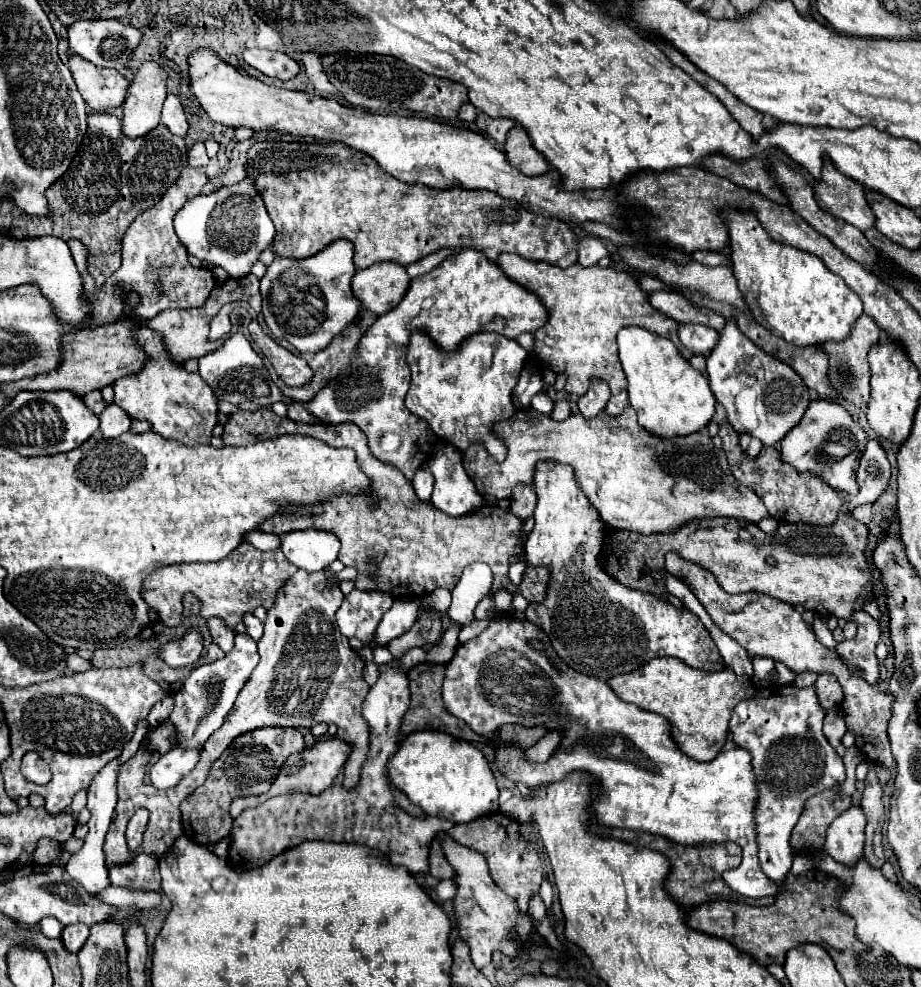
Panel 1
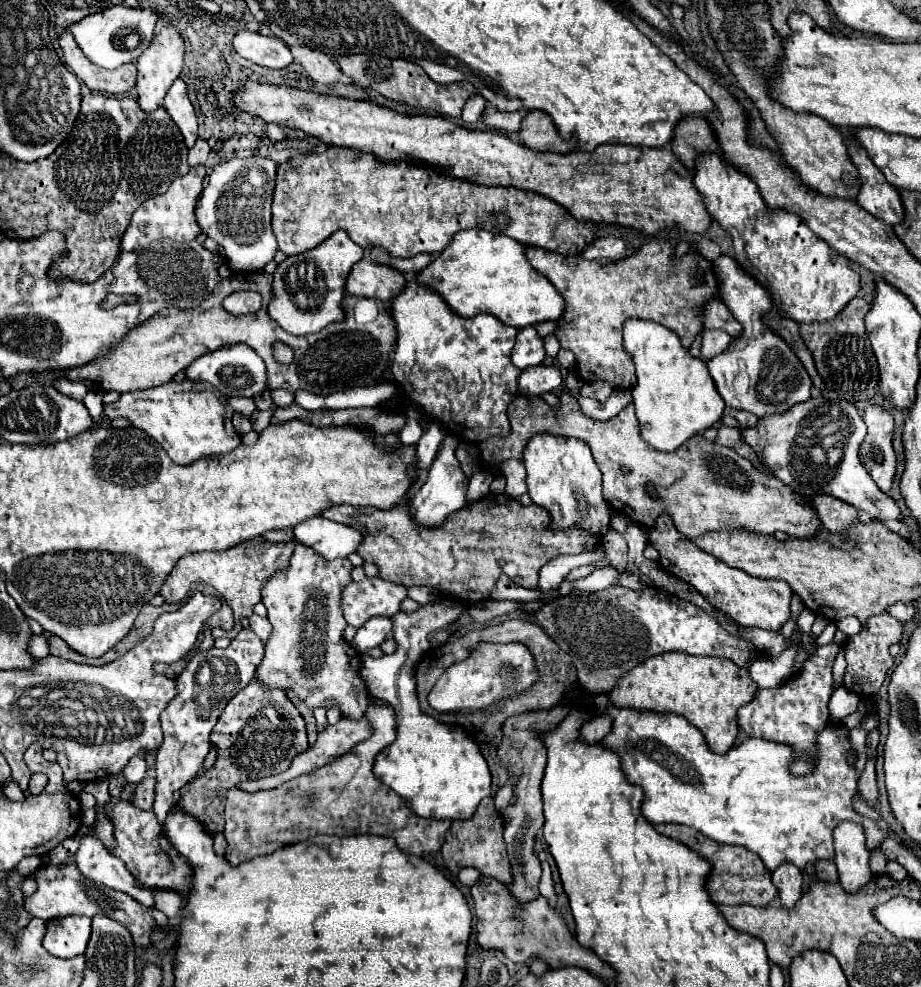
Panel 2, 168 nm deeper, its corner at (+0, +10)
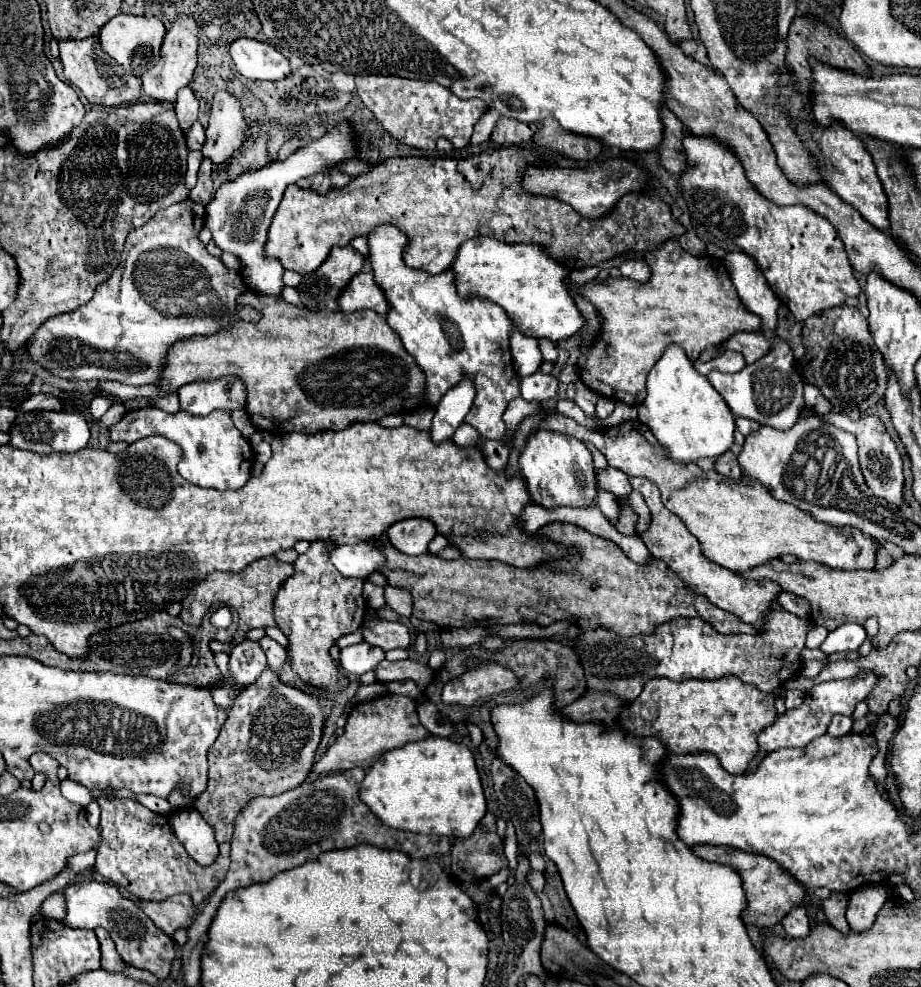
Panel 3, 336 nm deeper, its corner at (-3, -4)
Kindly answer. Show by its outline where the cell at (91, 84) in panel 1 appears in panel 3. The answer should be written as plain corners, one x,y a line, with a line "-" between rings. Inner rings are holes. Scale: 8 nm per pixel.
96,35
82,41
78,39
58,41
58,47
60,47
60,61
64,65
64,77
84,93
88,103
104,107
120,107
140,99
142,95
140,79
126,73
108,53
104,53
100,39

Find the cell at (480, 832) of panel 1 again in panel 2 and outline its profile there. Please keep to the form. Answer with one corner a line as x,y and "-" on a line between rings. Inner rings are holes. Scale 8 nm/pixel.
493,797
483,799
471,819
451,823
451,827
445,835
445,843
441,847
441,855
443,855
447,869
451,873
457,873
463,867
473,867
481,875
489,875
505,885
511,885
513,879
511,879
511,865
507,861
503,829
505,829
505,821
503,821
501,813
493,807

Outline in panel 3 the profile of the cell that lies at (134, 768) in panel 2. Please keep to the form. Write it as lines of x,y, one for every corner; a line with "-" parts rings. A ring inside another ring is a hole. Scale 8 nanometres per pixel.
114,789
102,791
98,795
98,805
102,811
102,843
98,847
94,869
108,883
114,883
124,893
130,893
130,897
164,901
176,893
190,893
200,905
226,877
230,867
230,843
222,843
220,857
212,865
202,867
186,853
164,815
152,813
136,799
116,799

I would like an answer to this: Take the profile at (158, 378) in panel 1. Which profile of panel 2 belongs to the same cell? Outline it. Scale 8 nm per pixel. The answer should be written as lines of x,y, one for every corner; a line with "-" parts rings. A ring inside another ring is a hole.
191,379
167,381
145,391
129,391
123,393
119,401
105,405
105,415
109,419
129,419
133,427
149,433
157,443
161,443
167,455
179,465
189,465
201,457
235,449
241,443
241,437
235,433
231,422
234,413
227,397
215,387
209,383
195,383

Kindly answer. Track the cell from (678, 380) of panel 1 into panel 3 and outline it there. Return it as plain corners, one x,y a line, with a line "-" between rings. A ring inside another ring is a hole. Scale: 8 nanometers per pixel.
670,345
652,367
646,381
646,399
638,405
638,421
648,425
674,461
696,463
702,457
718,457
734,443
734,415
710,381
694,371
692,361
678,345

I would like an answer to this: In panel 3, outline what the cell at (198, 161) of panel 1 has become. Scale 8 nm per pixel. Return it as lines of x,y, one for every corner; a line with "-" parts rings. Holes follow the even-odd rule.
204,159
200,165
200,171
198,171
198,185
190,191
190,199
194,203
200,203
206,207
212,201
212,195
214,195
212,165
210,165
210,159

